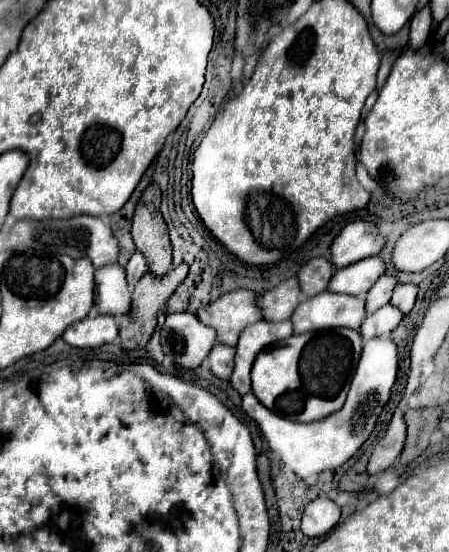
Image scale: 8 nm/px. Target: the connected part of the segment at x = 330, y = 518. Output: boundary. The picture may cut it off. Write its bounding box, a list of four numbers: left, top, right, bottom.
[301,498,341,536]

